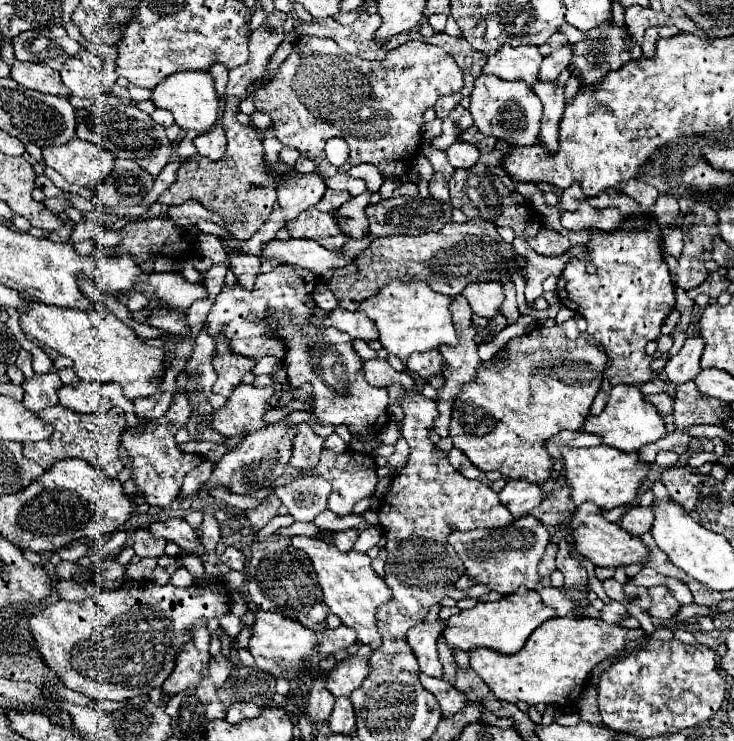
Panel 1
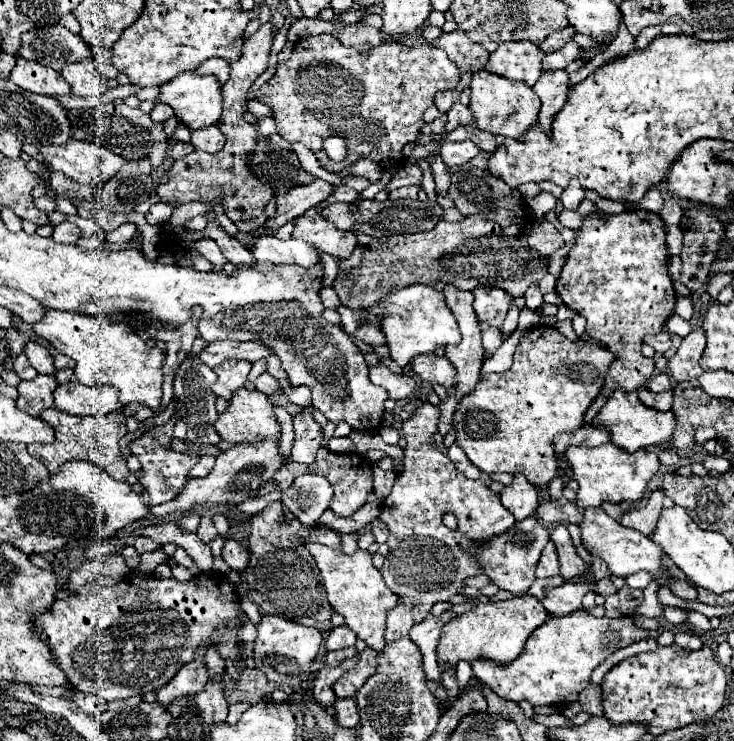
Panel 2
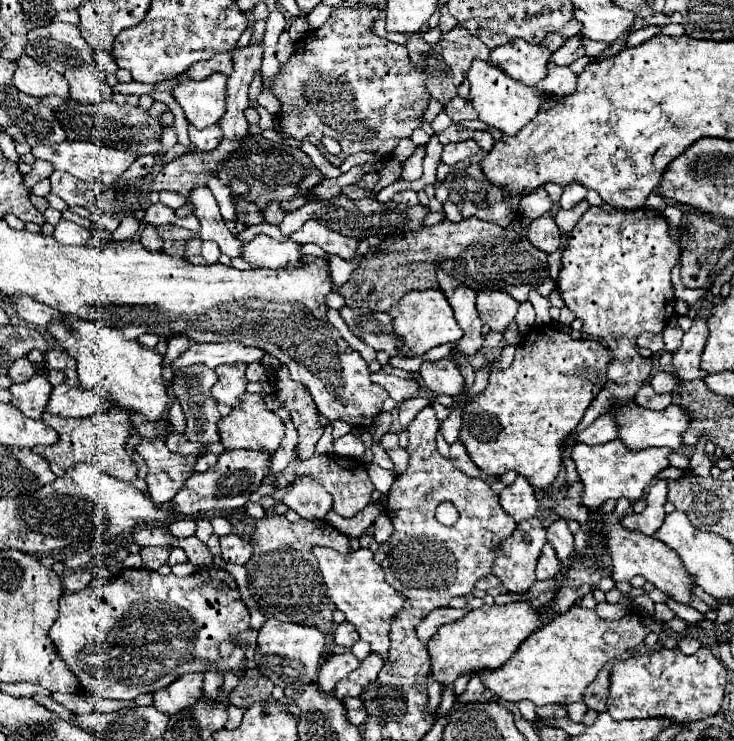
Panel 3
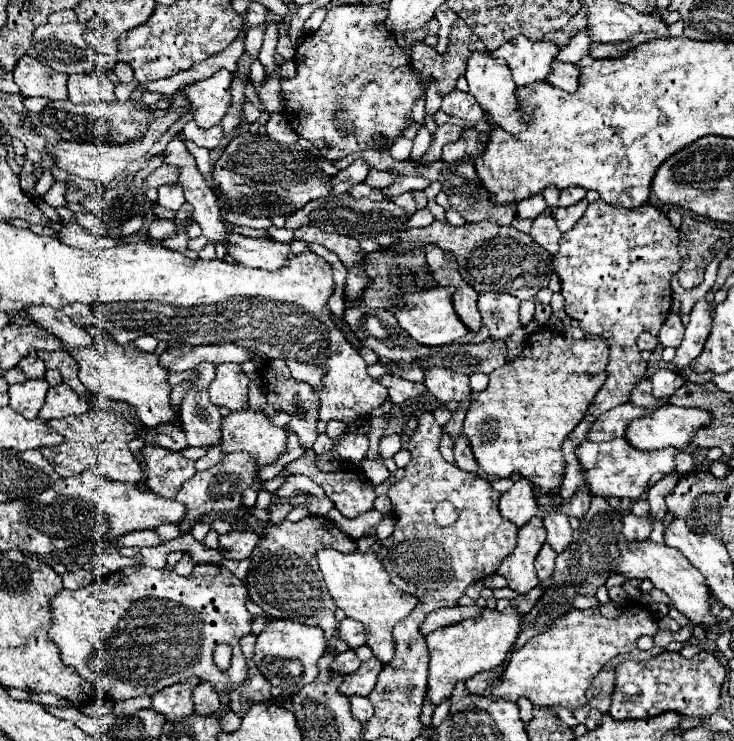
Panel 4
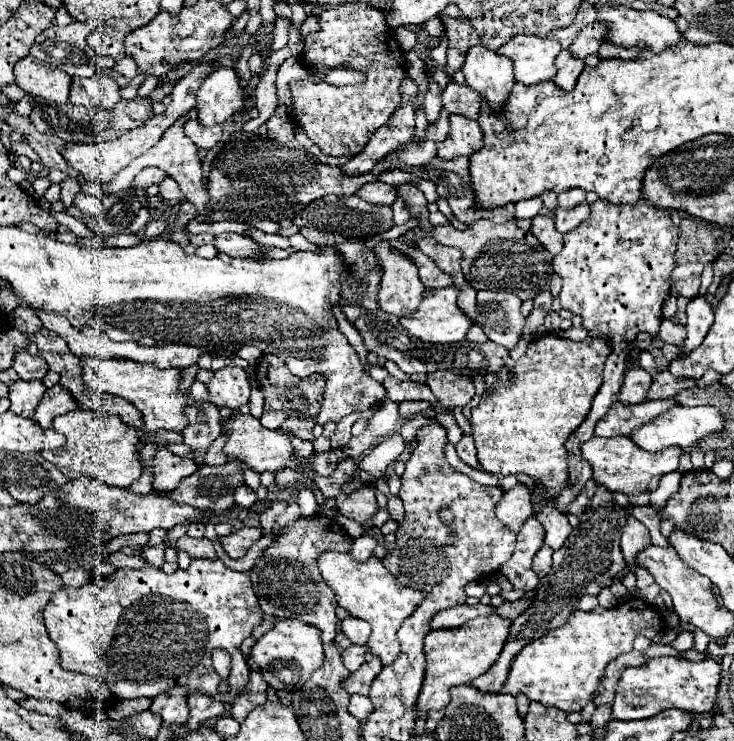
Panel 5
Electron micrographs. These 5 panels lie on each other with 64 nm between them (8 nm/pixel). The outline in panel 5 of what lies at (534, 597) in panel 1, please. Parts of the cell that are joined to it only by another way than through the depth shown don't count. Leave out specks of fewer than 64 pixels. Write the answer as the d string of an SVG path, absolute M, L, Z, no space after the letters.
M496 612L490 616L474 618L460 628L448 628L448 630L432 630L424 638L424 650L428 658L424 686L418 696L416 712L432 712L432 710L444 710L450 702L450 688L458 684L470 684L474 678L478 678L482 672L498 660L508 634L510 634L512 620L498 616Z

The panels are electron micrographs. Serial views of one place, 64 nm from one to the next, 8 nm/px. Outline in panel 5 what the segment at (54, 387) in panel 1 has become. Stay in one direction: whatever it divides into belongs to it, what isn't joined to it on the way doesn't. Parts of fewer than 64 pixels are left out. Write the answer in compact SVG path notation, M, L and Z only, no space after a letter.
M18 380L18 382L14 382L10 386L10 410L24 416L24 418L32 418L44 392L46 392L46 386L42 380L30 380L30 382Z

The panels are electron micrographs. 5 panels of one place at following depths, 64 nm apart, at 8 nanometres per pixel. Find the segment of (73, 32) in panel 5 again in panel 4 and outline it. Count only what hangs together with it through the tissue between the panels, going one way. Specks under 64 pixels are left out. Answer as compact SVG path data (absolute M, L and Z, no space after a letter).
M80 22L44 24L34 30L28 56L64 74L92 72L98 54L84 42L84 30Z

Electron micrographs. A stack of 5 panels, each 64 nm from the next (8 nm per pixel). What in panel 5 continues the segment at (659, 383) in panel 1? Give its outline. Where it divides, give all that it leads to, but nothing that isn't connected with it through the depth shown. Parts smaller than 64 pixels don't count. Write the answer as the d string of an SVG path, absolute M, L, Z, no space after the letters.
M660 370L654 376L654 382L648 392L648 400L660 400L660 398L674 398L680 390L696 386L694 380L690 378L674 378L668 370Z

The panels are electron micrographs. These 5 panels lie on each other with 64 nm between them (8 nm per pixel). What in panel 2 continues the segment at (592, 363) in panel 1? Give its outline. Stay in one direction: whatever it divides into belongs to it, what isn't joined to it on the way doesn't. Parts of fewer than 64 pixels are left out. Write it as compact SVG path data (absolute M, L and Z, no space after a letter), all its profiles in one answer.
M538 326L524 332L520 342L516 344L512 368L480 378L474 390L458 402L458 408L454 412L456 444L466 452L468 460L486 474L524 474L530 484L546 486L558 472L552 438L560 432L578 430L584 424L584 414L604 386L604 376L612 360L614 356L610 356L606 348L586 340L570 342L552 326Z

